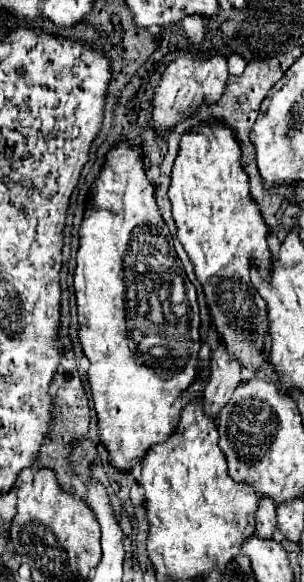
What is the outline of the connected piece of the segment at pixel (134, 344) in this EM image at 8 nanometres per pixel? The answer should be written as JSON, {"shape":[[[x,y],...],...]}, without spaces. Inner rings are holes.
{"shape":[[[116,144],[108,154],[106,160],[102,164],[100,174],[94,180],[94,192],[90,198],[90,204],[84,212],[84,220],[82,226],[78,230],[80,236],[80,248],[76,254],[76,270],[74,270],[74,288],[76,288],[76,300],[78,300],[78,324],[80,324],[80,344],[82,350],[86,354],[86,358],[90,360],[90,370],[88,370],[88,380],[90,380],[90,388],[92,388],[92,398],[94,398],[94,408],[98,414],[98,426],[100,426],[100,440],[106,446],[108,454],[110,454],[110,462],[116,468],[128,470],[132,468],[140,456],[146,454],[146,450],[152,444],[158,444],[162,440],[166,440],[178,420],[180,420],[180,410],[182,410],[182,394],[186,392],[186,388],[194,382],[196,374],[198,374],[198,350],[200,350],[200,314],[198,314],[198,302],[196,302],[196,290],[192,286],[192,282],[188,280],[184,266],[174,250],[172,238],[170,238],[170,230],[166,226],[166,222],[160,216],[160,210],[156,206],[154,200],[154,184],[146,178],[146,168],[142,162],[142,154],[132,146],[132,144]]]}

